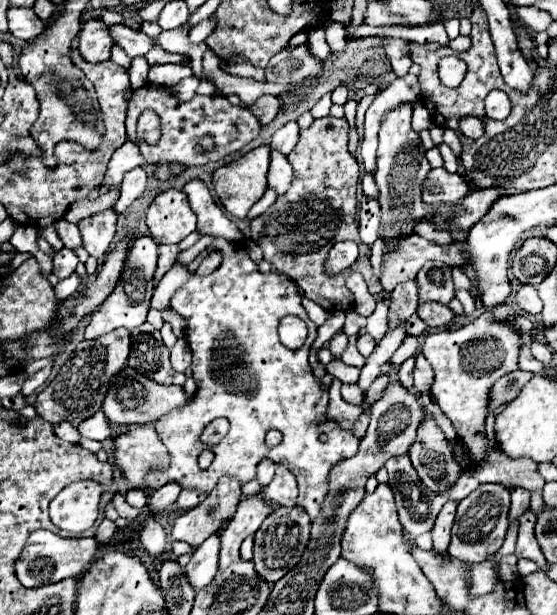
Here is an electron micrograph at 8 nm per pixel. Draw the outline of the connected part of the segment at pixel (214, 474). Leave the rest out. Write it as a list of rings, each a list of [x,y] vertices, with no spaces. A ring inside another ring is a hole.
[[[215,239],[213,247],[207,247],[207,249],[221,253],[223,261],[221,261],[219,269],[215,269],[207,277],[193,275],[171,297],[171,307],[187,321],[187,341],[193,351],[191,371],[193,371],[193,379],[197,381],[197,393],[193,395],[189,405],[185,405],[183,409],[171,411],[169,415],[165,415],[165,419],[159,419],[155,423],[155,429],[171,455],[171,465],[169,465],[169,471],[165,471],[165,473],[149,475],[149,479],[145,479],[145,487],[159,489],[167,483],[177,483],[183,489],[197,489],[201,493],[209,493],[221,477],[231,477],[231,479],[237,479],[241,485],[245,485],[251,479],[255,479],[257,463],[263,457],[269,457],[271,461],[283,463],[285,467],[289,467],[289,471],[297,477],[297,483],[299,483],[297,503],[307,511],[307,515],[311,519],[315,519],[321,513],[321,505],[327,495],[329,471],[337,463],[353,457],[357,453],[359,441],[361,441],[351,431],[341,431],[341,427],[337,427],[337,423],[325,423],[325,427],[319,427],[319,429],[315,427],[317,419],[321,419],[321,415],[325,413],[325,403],[329,403],[327,389],[321,387],[319,379],[311,373],[311,367],[307,361],[311,343],[317,337],[317,325],[307,319],[307,313],[301,305],[301,293],[299,293],[297,285],[293,281],[289,281],[289,277],[279,275],[279,273],[267,273],[267,275],[259,273],[259,267],[251,261],[247,249],[241,247],[239,243]],[[285,315],[297,315],[309,327],[305,345],[295,351],[283,347],[279,341],[279,335],[277,335],[279,321]],[[217,417],[225,417],[231,423],[231,429],[221,443],[203,445],[199,437],[201,437],[205,425]],[[269,429],[279,429],[283,433],[283,441],[273,449],[265,447],[265,433]],[[321,433],[327,435],[327,441],[319,439]],[[203,449],[211,449],[215,453],[215,459],[209,469],[201,469],[197,465],[197,457]]]

